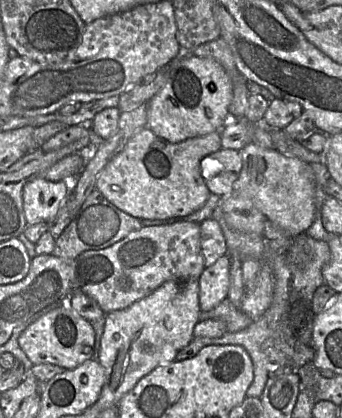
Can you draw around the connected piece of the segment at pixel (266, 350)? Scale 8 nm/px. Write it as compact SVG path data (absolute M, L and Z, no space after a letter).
M264 316L251 323L247 328L226 333L217 338L194 337L187 347L178 352L175 361L182 361L193 358L204 347L209 345L239 345L246 349L254 365L254 379L247 390L248 397L261 398L268 379L280 372L290 372L293 370L294 343L296 342L283 320L277 325L277 332L273 331L268 325Z

